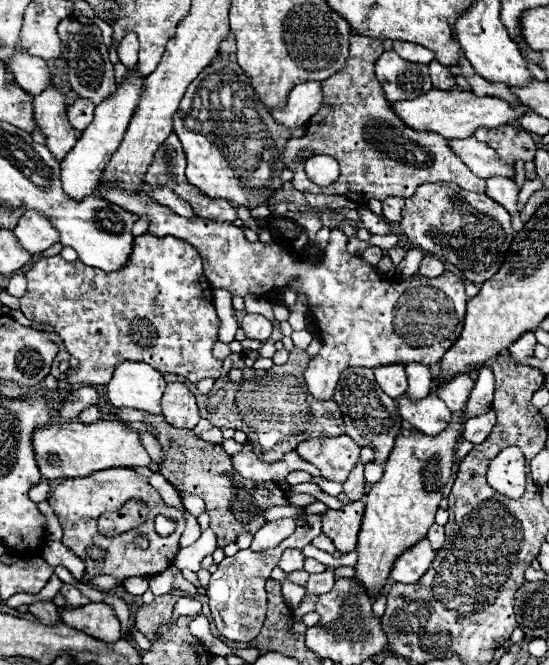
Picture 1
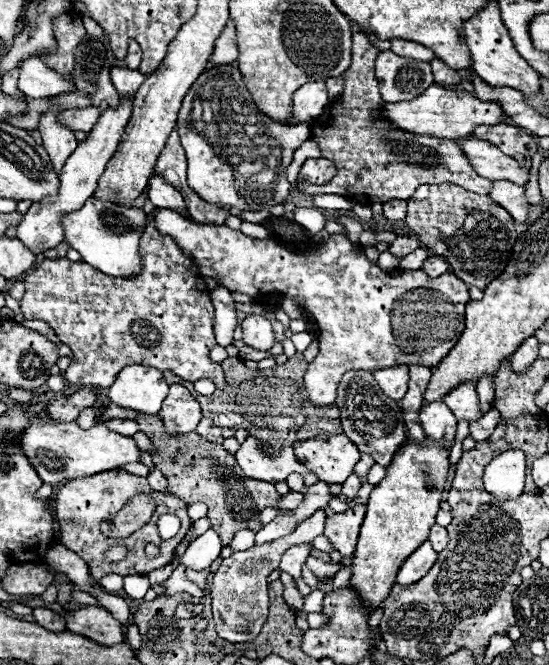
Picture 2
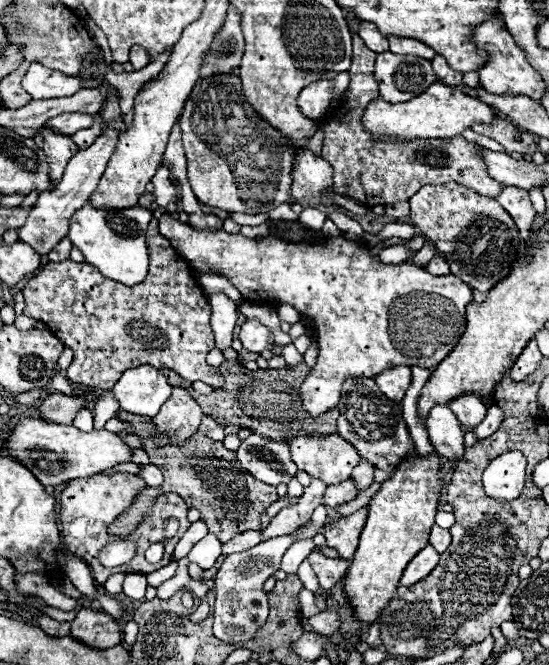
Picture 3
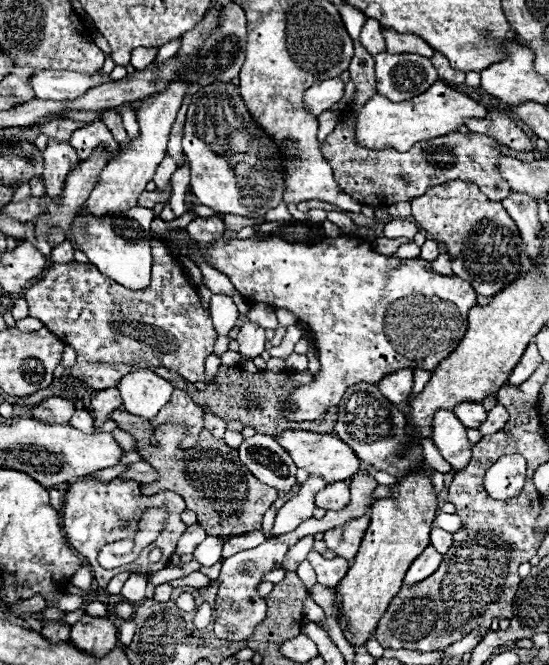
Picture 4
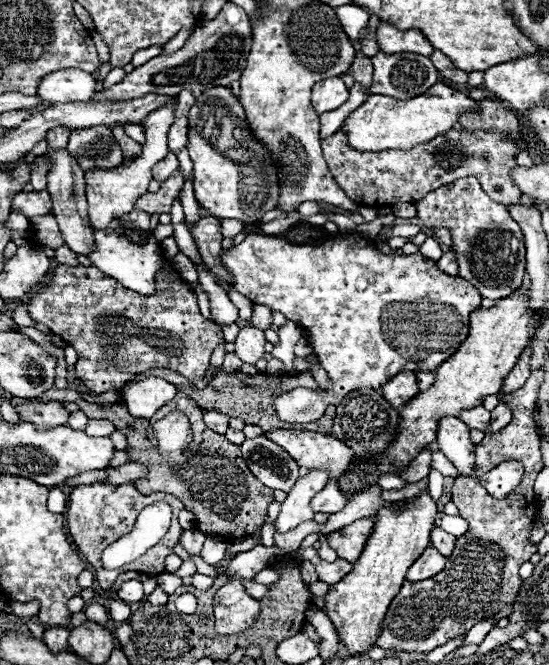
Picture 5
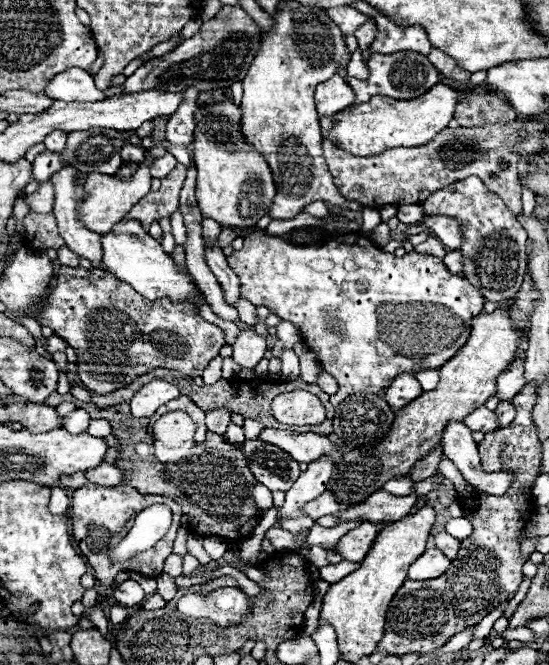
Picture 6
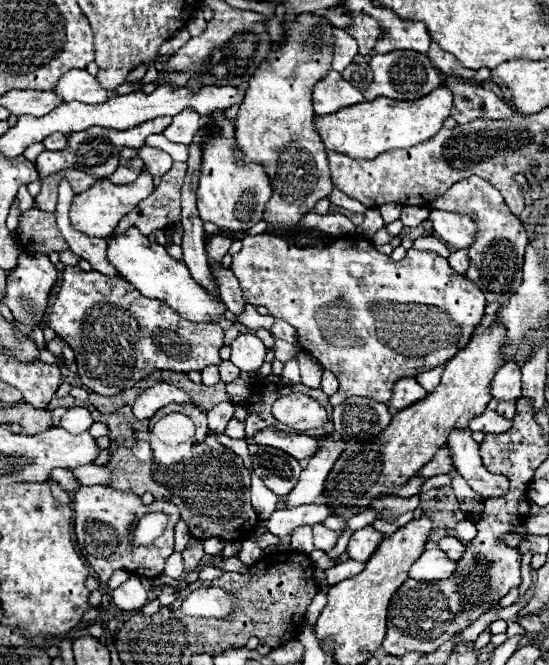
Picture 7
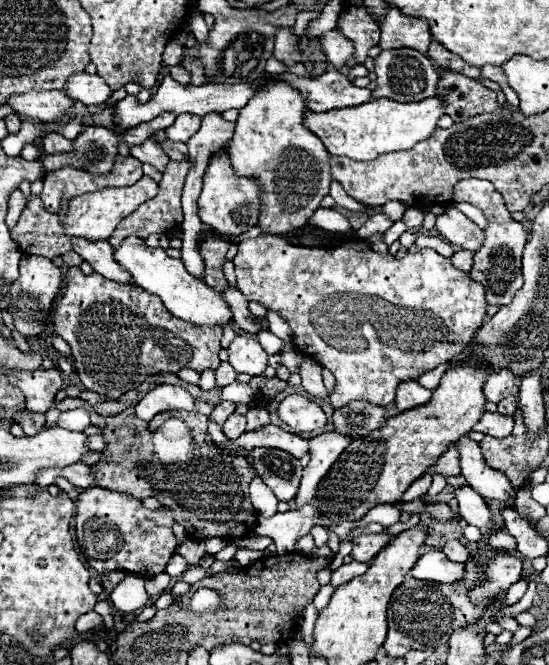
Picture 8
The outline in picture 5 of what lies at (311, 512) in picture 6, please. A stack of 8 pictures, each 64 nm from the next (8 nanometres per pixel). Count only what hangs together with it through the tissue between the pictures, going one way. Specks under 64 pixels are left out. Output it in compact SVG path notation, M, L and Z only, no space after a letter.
M330 482L322 492L318 492L314 496L314 500L310 502L310 508L314 512L324 512L324 514L336 514L346 506L348 498L338 490L338 484Z

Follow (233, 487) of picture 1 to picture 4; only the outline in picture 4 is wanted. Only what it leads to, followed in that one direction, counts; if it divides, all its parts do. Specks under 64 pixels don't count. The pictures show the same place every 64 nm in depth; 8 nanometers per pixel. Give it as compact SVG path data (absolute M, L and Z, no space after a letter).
M118 408L110 416L122 428L124 432L132 434L136 440L136 452L154 466L160 474L160 482L152 484L140 484L140 490L144 496L152 496L164 490L176 492L186 500L188 510L194 510L198 514L198 524L206 530L210 536L220 536L224 540L242 536L254 530L260 530L262 518L266 510L272 506L272 502L278 498L278 492L262 482L258 482L246 466L238 462L238 450L226 446L224 438L214 438L208 430L200 432L198 446L186 448L184 456L160 456L160 450L150 444L150 422L132 414L126 414L126 410Z

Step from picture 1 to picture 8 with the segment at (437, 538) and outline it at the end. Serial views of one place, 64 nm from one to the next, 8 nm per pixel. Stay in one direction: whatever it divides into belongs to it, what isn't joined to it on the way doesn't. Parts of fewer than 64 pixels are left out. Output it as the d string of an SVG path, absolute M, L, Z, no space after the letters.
M450 540L444 544L442 552L452 560L452 562L468 562L470 552L466 550L466 546L462 546L458 540Z

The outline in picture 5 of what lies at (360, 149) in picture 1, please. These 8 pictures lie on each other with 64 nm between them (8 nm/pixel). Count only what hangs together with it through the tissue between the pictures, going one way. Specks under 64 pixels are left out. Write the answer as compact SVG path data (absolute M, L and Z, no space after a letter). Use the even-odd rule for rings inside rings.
M358 54L354 64L350 66L352 70L352 76L356 82L360 82L362 86L370 86L372 82L372 64L370 64L370 58L366 58L364 54ZM450 130L410 150L356 152L346 144L346 136L342 132L322 140L321 145L324 160L346 196L356 204L374 208L400 202L418 202L430 190L468 176L476 176L492 200L512 206L514 202L520 202L520 192L510 178L510 170L516 166L516 156L522 150L528 150L520 148L508 134L498 134L496 130Z

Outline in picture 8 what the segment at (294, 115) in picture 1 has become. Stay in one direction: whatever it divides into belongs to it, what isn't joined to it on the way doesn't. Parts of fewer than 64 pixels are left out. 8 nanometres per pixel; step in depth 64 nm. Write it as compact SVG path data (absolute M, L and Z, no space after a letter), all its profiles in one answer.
M330 70L318 78L300 78L296 74L276 74L274 80L286 80L292 88L300 90L304 104L312 112L328 112L334 108L360 106L372 100L370 88L356 88L338 70Z

